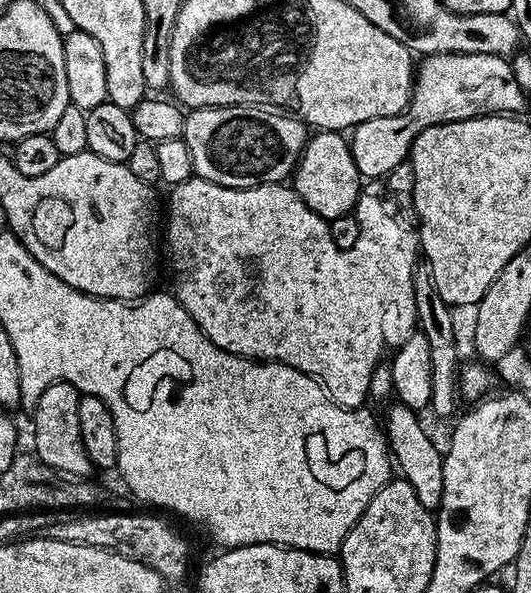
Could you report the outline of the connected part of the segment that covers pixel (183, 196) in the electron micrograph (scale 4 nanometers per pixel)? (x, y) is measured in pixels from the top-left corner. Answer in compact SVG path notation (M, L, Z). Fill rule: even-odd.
M402 162L395 168L393 174L389 176L391 191L370 191L363 190L358 197L358 206L356 214L358 224L360 225L360 241L356 241L356 245L352 245L352 249L341 251L336 249L336 245L332 245L332 233L330 232L330 224L327 220L321 219L316 213L312 213L312 209L308 209L308 205L304 205L304 201L294 191L293 186L287 185L285 182L280 183L261 183L255 187L225 187L224 185L216 185L207 179L192 177L183 183L175 183L169 188L170 191L170 216L166 219L166 243L170 246L170 259L174 262L174 288L172 294L178 303L192 317L192 321L196 321L198 328L206 334L208 341L212 341L212 345L216 345L220 349L224 349L233 355L241 355L244 359L253 359L255 361L269 361L271 363L283 363L292 369L296 369L300 373L312 376L318 380L327 391L330 392L331 399L335 399L342 407L361 408L367 402L370 393L370 382L372 381L372 369L376 369L376 365L383 362L384 355L382 350L385 347L396 349L400 345L404 345L404 341L408 341L408 337L415 334L418 318L416 317L416 293L414 292L414 273L420 263L420 232L414 214L414 174L410 168L409 162Z

